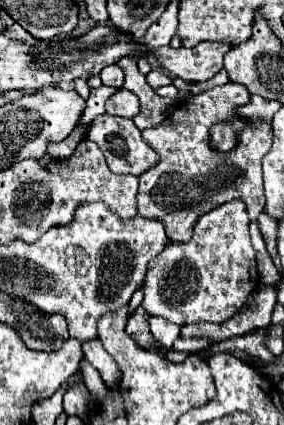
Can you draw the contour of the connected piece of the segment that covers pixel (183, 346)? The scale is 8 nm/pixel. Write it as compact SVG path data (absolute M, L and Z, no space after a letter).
M177 338L175 344L173 344L173 350L179 350L179 352L199 352L199 350L207 350L209 348L209 340L199 340L199 338Z

